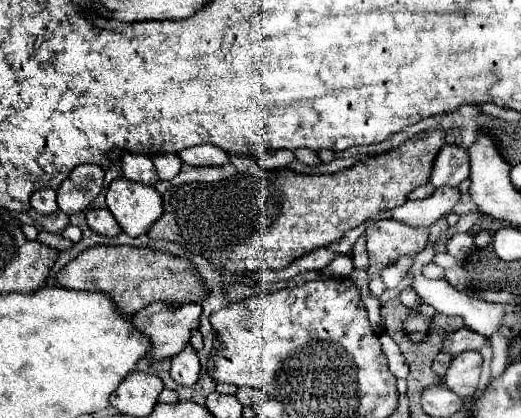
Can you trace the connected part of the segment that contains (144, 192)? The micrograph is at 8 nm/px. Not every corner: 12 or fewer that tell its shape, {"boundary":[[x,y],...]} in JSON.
{"boundary":[[114,180],[106,204],[122,232],[162,216],[154,186]]}

